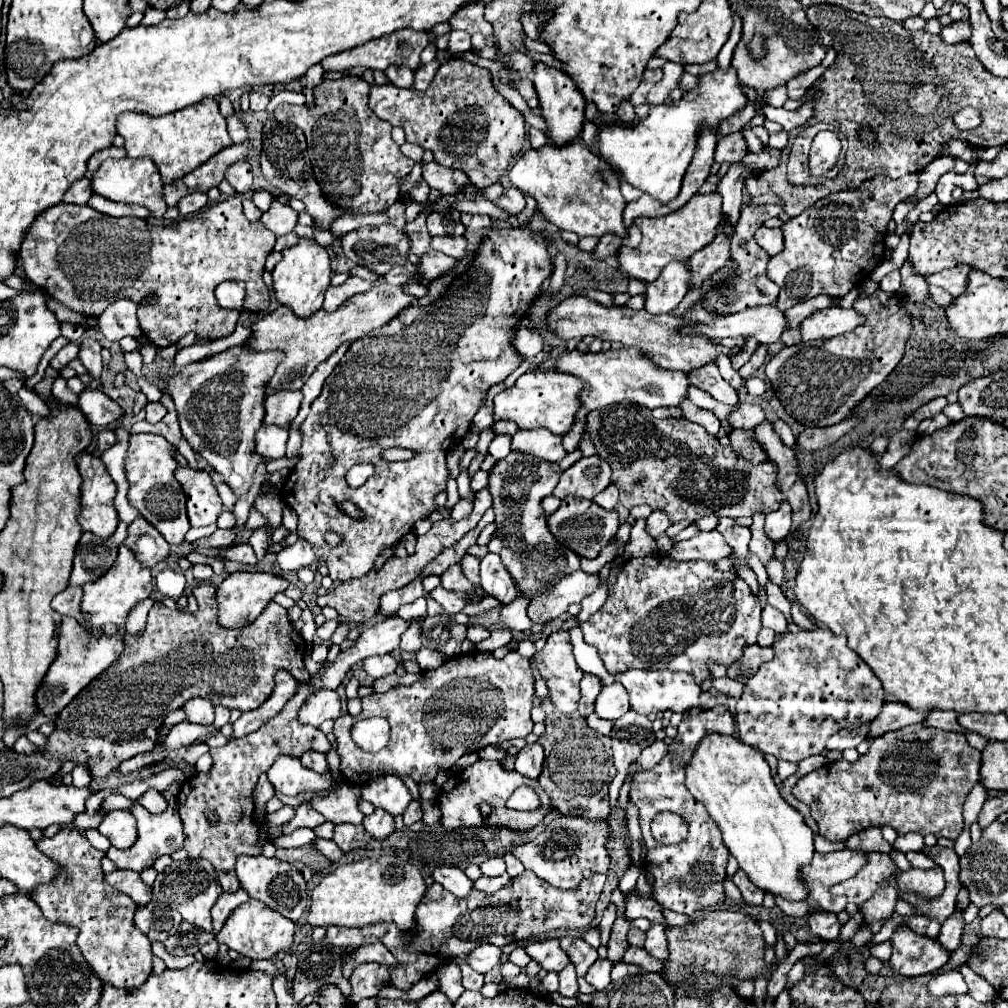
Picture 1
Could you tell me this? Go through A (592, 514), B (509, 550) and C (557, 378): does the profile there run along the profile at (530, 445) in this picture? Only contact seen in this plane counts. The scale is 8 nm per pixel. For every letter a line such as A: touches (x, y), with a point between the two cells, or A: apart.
A: apart
B: touches (538, 457)
C: touches (541, 427)

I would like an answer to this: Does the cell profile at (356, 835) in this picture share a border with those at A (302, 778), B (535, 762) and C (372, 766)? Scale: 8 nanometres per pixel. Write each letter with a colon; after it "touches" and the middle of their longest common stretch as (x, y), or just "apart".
A: apart
B: apart
C: apart

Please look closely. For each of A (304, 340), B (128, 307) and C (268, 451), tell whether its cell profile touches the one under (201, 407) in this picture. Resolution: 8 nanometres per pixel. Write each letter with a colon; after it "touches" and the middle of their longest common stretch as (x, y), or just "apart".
A: touches (276, 365)
B: apart
C: touches (255, 443)

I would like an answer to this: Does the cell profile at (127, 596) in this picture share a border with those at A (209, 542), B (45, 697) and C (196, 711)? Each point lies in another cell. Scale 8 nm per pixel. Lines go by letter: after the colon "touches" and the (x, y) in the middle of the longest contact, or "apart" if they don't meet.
A: apart
B: touches (94, 633)
C: apart

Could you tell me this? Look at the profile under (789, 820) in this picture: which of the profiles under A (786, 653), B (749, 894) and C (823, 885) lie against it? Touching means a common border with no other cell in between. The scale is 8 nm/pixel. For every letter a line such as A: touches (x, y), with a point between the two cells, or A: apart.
A: touches (752, 746)
B: touches (750, 881)
C: touches (803, 880)

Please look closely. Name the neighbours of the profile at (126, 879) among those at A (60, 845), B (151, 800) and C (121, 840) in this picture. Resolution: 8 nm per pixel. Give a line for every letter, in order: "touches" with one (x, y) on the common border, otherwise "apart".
A: touches (132, 899)
B: apart
C: apart

